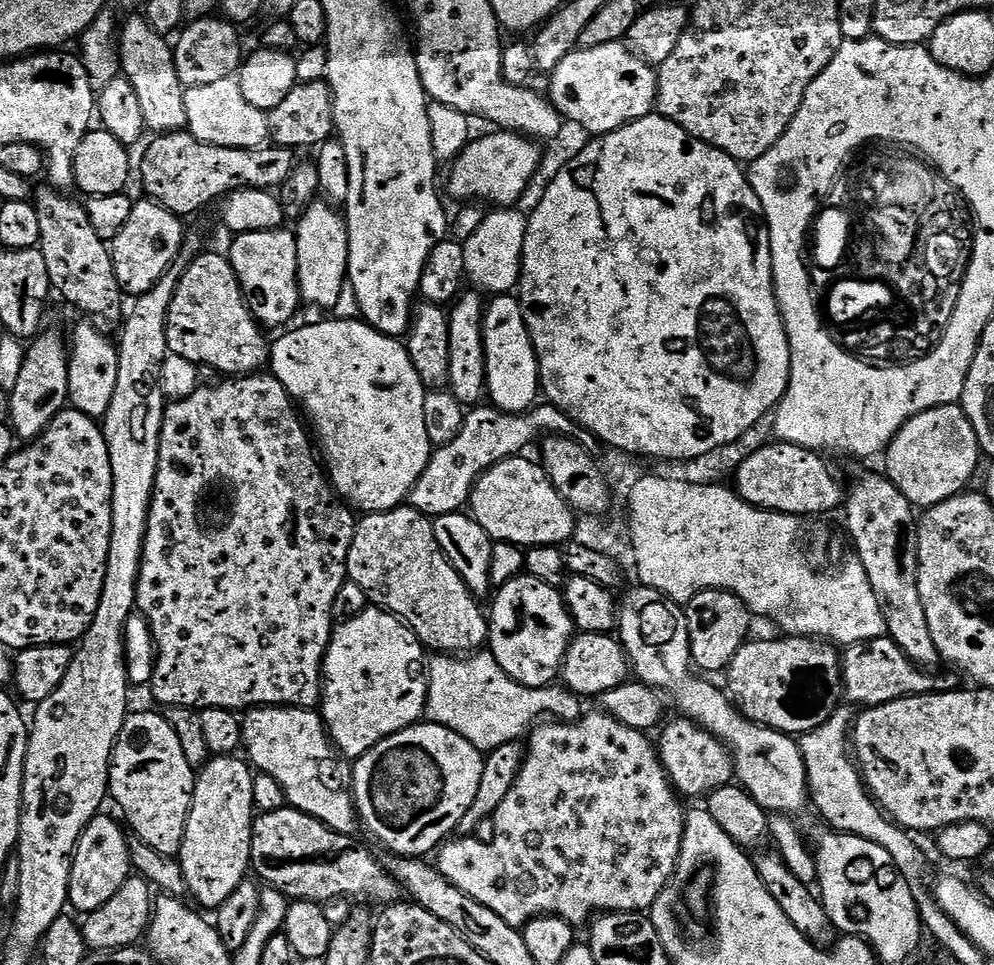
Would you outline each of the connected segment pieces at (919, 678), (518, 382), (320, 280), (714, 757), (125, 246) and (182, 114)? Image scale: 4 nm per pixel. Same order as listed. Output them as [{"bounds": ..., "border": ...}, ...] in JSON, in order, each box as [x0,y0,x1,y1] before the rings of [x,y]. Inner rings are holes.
[{"bounds":[843,638,957,706],"border":[[[881,638],[871,641],[863,650],[852,646],[843,653],[844,694],[849,705],[864,704],[860,706],[875,706],[885,704],[891,700],[901,700],[907,696],[926,696],[929,692],[951,692],[957,687],[952,676],[935,676],[932,670],[925,670],[915,664],[890,638]]]},{"bounds":[484,294,540,413],"border":[[[500,294],[493,304],[487,305],[484,313],[484,355],[488,359],[489,389],[508,391],[507,411],[526,413],[537,403],[540,386],[540,367],[536,361],[536,351],[528,333],[528,323],[524,320],[524,311],[519,299],[512,294]]]},{"bounds":[294,198,348,309],"border":[[[320,198],[303,209],[304,217],[294,228],[298,246],[298,279],[300,299],[305,305],[335,309],[348,278],[348,225],[345,217],[332,208],[327,199]]]},{"bounds":[658,718,734,797],"border":[[[679,718],[658,739],[658,751],[673,785],[685,797],[712,793],[716,788],[731,785],[734,780],[734,757],[721,741],[707,728],[687,719]]]},{"bounds":[110,198,186,298],"border":[[[151,198],[143,199],[133,203],[130,219],[126,226],[122,226],[122,234],[118,234],[110,244],[120,287],[127,295],[129,292],[132,298],[151,290],[167,274],[168,269],[177,263],[186,239],[185,221],[181,217]]]},{"bounds":[118,14,187,134],"border":[[[132,14],[118,36],[118,63],[123,75],[131,81],[142,102],[144,123],[153,133],[167,134],[187,129],[184,93],[176,73],[176,57],[171,43],[163,40],[161,33],[153,28],[151,19]],[[124,30],[124,33],[123,33]]]}]

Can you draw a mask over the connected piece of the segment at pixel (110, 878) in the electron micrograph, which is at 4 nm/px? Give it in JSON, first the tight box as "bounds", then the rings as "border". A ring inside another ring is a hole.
{"bounds":[68,814,134,914],"border":[[[98,814],[88,823],[86,830],[80,835],[80,841],[72,859],[68,903],[73,909],[76,907],[81,914],[106,906],[106,902],[110,902],[110,898],[114,898],[114,894],[122,890],[122,886],[134,872],[128,849],[128,836],[121,821],[111,820],[104,815]]]}

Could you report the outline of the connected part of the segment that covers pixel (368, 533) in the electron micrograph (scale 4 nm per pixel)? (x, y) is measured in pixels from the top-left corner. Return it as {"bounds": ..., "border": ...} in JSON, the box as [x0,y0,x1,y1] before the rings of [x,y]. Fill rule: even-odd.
{"bounds":[348,506,488,654],"border":[[[401,506],[389,512],[373,512],[357,523],[354,542],[348,555],[348,580],[364,588],[373,597],[385,596],[383,607],[405,621],[421,644],[429,649],[437,648],[437,653],[472,654],[475,648],[485,647],[488,639],[488,616],[485,609],[484,612],[480,609],[481,601],[468,589],[452,563],[444,557],[432,529],[432,520],[416,508]]]}

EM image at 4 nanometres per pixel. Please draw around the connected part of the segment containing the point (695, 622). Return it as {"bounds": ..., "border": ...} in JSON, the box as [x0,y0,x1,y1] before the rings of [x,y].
{"bounds":[686,588,754,674],"border":[[[712,588],[708,592],[699,592],[694,599],[687,601],[686,615],[693,665],[697,669],[700,667],[704,674],[723,673],[732,663],[734,654],[738,654],[738,650],[749,639],[748,627],[754,623],[754,617],[748,611],[748,605],[741,596]]]}

